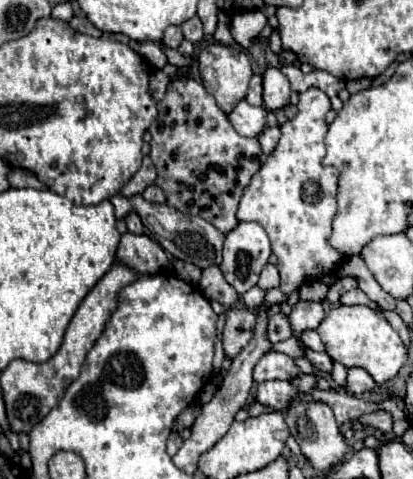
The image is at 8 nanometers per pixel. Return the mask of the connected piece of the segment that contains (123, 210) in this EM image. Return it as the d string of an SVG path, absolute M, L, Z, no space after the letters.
M121 194L113 196L113 198L111 198L111 204L115 206L115 216L117 216L117 220L129 216L129 212L131 212L131 204L129 204L129 200L127 200L125 196L121 196Z

